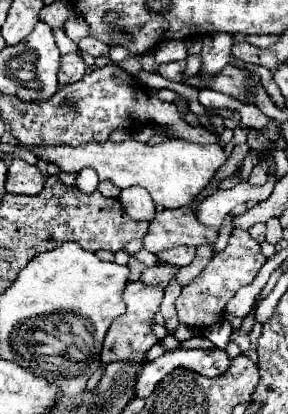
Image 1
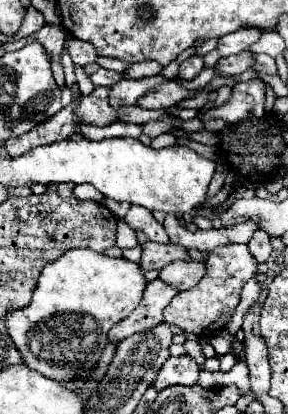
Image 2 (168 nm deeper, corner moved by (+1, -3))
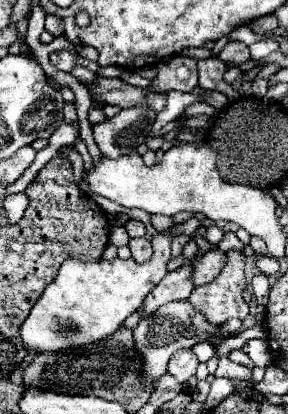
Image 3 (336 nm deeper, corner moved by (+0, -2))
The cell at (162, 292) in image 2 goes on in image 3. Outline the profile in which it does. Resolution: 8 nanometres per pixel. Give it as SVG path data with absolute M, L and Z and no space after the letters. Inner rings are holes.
M184 264L184 268L178 268L174 272L168 272L156 286L154 290L144 298L142 304L142 318L154 314L160 306L176 300L188 300L190 292L194 290L194 284L190 280L192 266Z

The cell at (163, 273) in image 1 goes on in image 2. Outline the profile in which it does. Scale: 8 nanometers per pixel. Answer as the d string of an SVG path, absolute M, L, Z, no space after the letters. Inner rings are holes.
M193 259L173 261L165 269L161 269L161 279L169 285L175 285L179 291L185 291L195 287L203 279L205 269L207 269L205 261L193 261Z

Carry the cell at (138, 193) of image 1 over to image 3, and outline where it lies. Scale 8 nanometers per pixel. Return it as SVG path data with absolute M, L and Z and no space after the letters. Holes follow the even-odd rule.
M190 218L188 222L176 224L168 234L152 236L154 254L144 264L138 264L131 257L127 260L116 257L96 262L82 262L78 258L64 260L58 276L46 286L28 318L20 326L24 348L32 354L62 352L112 336L122 322L142 306L144 296L164 278L166 262L170 260L170 244L176 234L192 236L198 226L200 220Z

